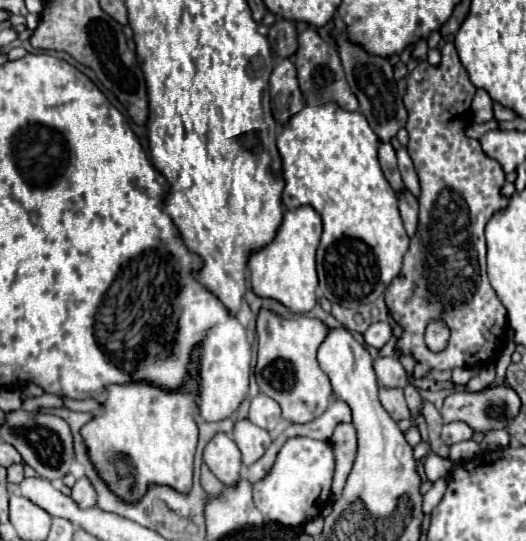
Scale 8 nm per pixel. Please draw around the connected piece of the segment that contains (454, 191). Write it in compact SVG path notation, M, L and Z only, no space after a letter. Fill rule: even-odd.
M444 44L440 52L442 64L438 68L420 62L408 76L404 106L408 110L406 130L410 142L406 148L420 180L420 214L418 230L410 240L402 272L394 278L384 296L390 316L404 330L402 338L396 342L396 350L416 360L416 378L426 376L432 368L454 370L458 366L474 368L474 360L478 366L496 362L498 350L508 340L506 308L498 300L486 274L484 238L486 222L510 202L510 198L502 194L506 174L498 160L482 150L478 140L464 136L466 120L450 112L440 112L470 110L476 92L466 68L458 60L454 44ZM430 320L442 320L450 330L448 346L440 352L430 352L424 342L424 330Z

